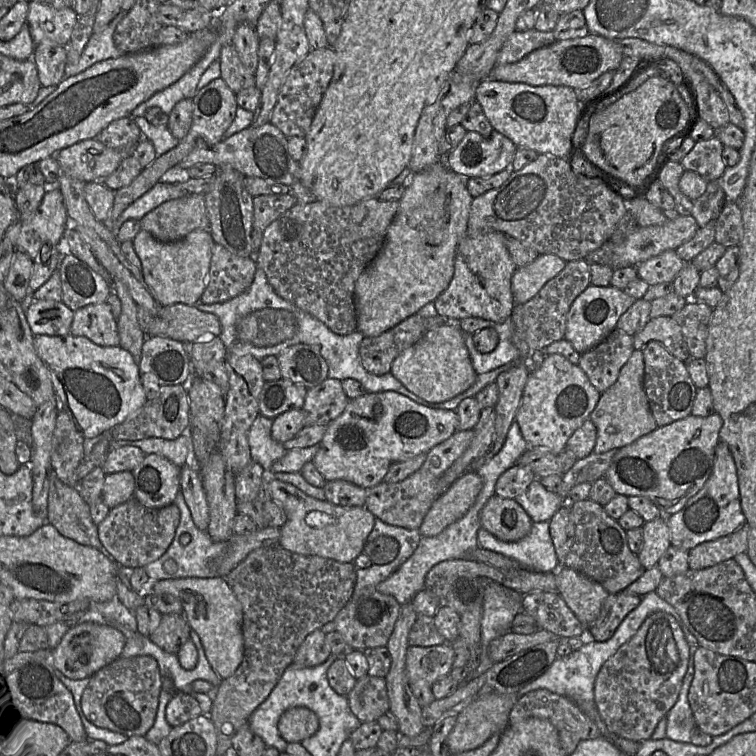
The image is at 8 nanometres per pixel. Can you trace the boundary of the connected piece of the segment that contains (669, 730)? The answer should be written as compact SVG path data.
M691 632L689 634L692 639L692 645L690 644L688 669L684 676L677 702L664 717L667 719L666 738L684 743L691 743L691 734L696 727L693 711L688 701L688 691L694 676L693 654L699 643Z

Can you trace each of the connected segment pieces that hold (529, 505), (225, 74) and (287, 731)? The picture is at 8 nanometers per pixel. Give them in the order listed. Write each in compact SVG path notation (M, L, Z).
M537 478L531 482L523 494L514 500L526 511L533 522L549 522L564 504L562 496L547 490Z
M232 44L222 46L218 62L221 78L234 93L256 86L254 73L244 66Z
M293 707L283 712L277 724L281 737L288 743L301 743L319 729L317 715L306 707Z

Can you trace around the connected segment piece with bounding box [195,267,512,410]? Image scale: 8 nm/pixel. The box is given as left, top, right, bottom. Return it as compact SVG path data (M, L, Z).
M259 267L256 269L251 286L242 294L226 302L214 304L199 302L195 306L201 311L217 316L221 325L218 337L228 353L236 356L251 355L261 361L267 356L277 357L284 350L297 344L317 346L328 365L328 378L340 381L355 379L363 385L367 393L394 391L429 408L456 410L462 400L475 397L480 390L494 383L500 373L507 371L512 366L505 365L479 374L475 383L463 393L444 402L429 403L406 389L391 373L381 376L368 373L360 361L359 346L364 336L358 330L348 335L334 333L315 317L281 298L268 282L264 271Z

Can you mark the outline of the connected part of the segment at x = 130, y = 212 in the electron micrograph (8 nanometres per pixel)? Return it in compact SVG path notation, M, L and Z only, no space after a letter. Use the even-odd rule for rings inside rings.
M158 182L140 198L131 203L122 212L116 222L116 231L127 220L141 220L148 212L152 211L166 201L187 195L186 191L180 190L174 184Z

